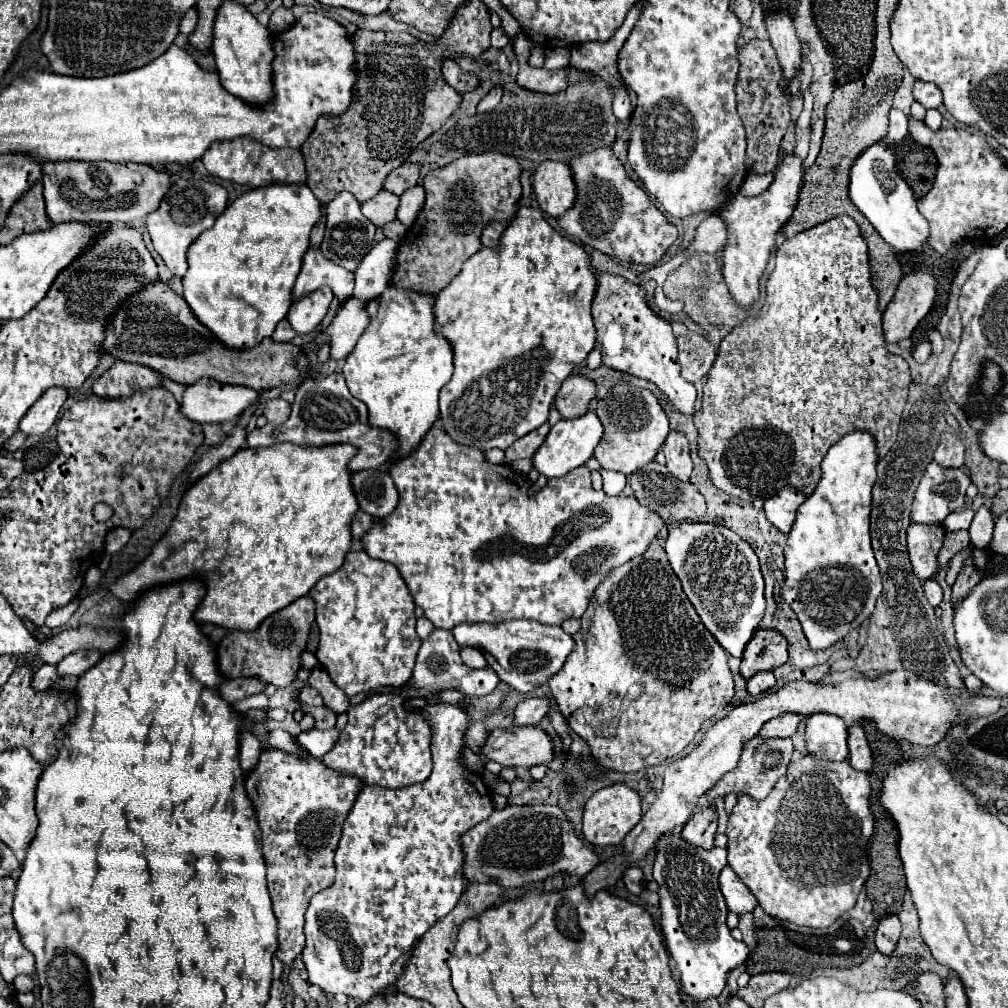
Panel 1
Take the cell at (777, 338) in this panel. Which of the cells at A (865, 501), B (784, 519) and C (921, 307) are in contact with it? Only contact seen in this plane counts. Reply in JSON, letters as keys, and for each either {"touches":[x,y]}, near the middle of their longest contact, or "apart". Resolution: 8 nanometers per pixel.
{"A":{"touches":[835,443]},"B":{"touches":[786,486]},"C":{"touches":[882,329]}}

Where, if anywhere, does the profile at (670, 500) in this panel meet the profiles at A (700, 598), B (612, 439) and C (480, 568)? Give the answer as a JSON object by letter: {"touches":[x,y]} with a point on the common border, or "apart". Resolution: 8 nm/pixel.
{"A":{"touches":[686,520]},"B":{"touches":[641,467]},"C":{"touches":[650,509]}}

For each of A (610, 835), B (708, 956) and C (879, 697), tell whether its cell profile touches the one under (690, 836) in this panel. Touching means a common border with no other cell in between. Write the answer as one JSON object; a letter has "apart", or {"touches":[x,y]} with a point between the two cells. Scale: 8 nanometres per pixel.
{"A":"apart","B":{"touches":[692,844]},"C":{"touches":[685,823]}}

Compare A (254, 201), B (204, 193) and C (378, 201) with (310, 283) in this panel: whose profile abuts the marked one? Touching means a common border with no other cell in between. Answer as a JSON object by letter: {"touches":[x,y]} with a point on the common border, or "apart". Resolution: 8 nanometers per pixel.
{"A":{"touches":[298,274]},"B":"apart","C":"apart"}

